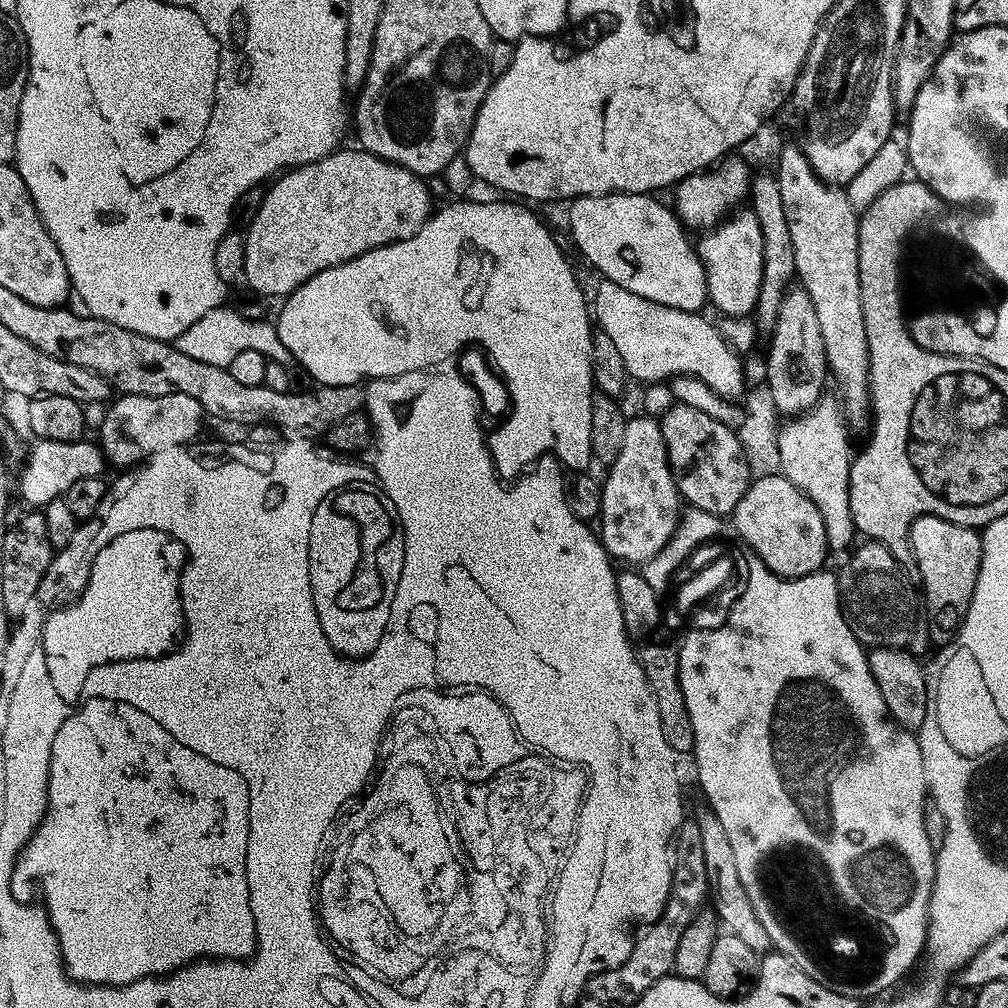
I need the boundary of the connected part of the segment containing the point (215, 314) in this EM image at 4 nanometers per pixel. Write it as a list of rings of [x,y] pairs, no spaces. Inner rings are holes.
[[[221,306],[202,314],[202,318],[198,318],[190,330],[182,330],[182,334],[174,341],[176,348],[189,358],[198,358],[198,362],[210,362],[210,366],[219,368],[228,369],[230,362],[234,362],[234,358],[243,352],[257,352],[273,364],[293,365],[292,353],[282,344],[275,323],[268,321],[267,324],[264,318],[253,319],[243,311],[235,312],[228,307]]]

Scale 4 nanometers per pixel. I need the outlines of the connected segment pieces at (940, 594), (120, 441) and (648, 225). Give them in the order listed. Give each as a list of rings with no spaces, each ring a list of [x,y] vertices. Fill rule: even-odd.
[[[919,516],[912,523],[912,532],[908,537],[920,571],[919,579],[924,580],[922,604],[926,609],[926,620],[928,616],[932,623],[928,632],[936,646],[943,646],[956,635],[957,628],[970,610],[970,598],[974,598],[974,586],[982,558],[981,533],[946,518]]]
[[[124,394],[119,398],[121,400],[111,401],[104,425],[98,429],[98,440],[103,447],[107,463],[124,468],[120,470],[131,469],[137,462],[145,461],[154,455],[191,445],[191,440],[200,432],[200,423],[206,420],[204,407],[200,405],[198,398],[190,398],[190,394]]]
[[[611,192],[605,196],[578,196],[567,205],[568,228],[576,248],[601,272],[605,280],[619,284],[620,287],[680,311],[701,311],[708,300],[708,283],[704,273],[704,263],[696,253],[695,247],[688,245],[689,233],[671,207],[656,200],[655,195],[643,192]]]

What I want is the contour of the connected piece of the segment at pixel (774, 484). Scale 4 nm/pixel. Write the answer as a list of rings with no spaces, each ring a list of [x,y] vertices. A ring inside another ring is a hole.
[[[781,474],[755,477],[746,494],[742,494],[742,502],[738,502],[734,513],[735,520],[735,535],[743,540],[758,558],[762,558],[762,562],[770,571],[786,577],[787,580],[821,571],[825,567],[824,559],[830,556],[826,526],[818,506],[794,482],[788,481]]]

